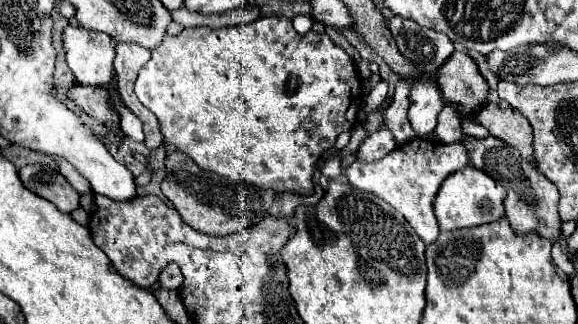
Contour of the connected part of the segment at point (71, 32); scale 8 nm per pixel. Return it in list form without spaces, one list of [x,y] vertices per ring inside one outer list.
[[[68,25],[62,33],[64,55],[76,81],[82,85],[110,87],[116,81],[114,47],[106,33],[88,31],[78,25]]]

